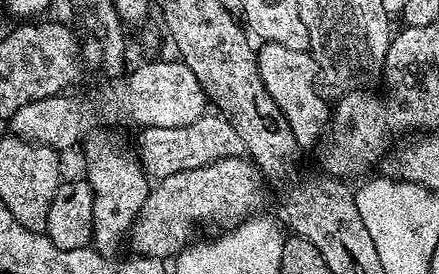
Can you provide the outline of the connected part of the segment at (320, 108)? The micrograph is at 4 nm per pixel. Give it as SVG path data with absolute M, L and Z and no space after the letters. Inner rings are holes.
M274 41L262 44L256 50L256 55L259 75L263 79L263 87L267 87L267 95L275 99L275 107L279 107L287 123L291 123L291 131L298 145L302 150L309 151L313 144L314 148L326 136L331 120L330 102L325 102L317 90L317 60L308 51L291 51L291 47L283 47Z

